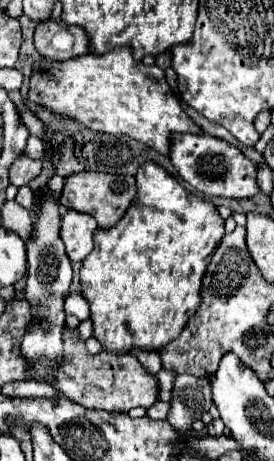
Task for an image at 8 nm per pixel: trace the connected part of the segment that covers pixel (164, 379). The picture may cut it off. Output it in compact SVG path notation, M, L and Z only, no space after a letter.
M162 369L162 371L156 373L158 389L160 389L158 401L166 401L166 403L170 401L170 385L174 383L174 377L176 377L176 373L166 373L166 369Z

